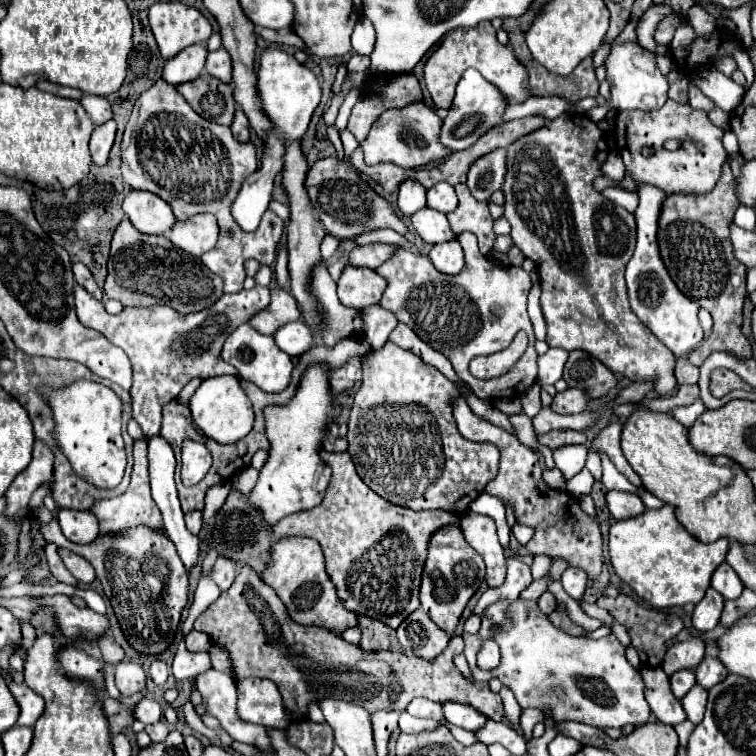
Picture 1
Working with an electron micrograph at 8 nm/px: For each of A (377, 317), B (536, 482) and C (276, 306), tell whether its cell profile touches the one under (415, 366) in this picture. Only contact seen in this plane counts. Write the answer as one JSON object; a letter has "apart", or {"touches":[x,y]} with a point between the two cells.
{"A":{"touches":[380,347]},"B":{"touches":[475,441]},"C":"apart"}

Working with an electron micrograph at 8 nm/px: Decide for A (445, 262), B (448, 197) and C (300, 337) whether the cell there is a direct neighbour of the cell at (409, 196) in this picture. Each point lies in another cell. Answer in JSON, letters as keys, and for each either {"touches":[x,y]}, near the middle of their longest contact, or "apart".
{"A":"apart","B":{"touches":[426,197]},"C":"apart"}

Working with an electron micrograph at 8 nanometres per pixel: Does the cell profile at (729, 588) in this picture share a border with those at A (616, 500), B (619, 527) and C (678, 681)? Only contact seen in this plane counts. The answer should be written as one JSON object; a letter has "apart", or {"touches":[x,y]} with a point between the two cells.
{"A":"apart","B":{"touches":[714,571]},"C":"apart"}

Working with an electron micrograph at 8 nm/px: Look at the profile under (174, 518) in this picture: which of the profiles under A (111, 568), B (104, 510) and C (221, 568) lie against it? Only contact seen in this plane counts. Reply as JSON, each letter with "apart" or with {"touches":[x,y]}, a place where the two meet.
{"A":{"touches":[176,552]},"B":{"touches":[150,487]},"C":"apart"}

